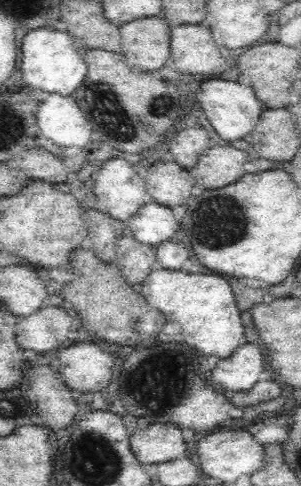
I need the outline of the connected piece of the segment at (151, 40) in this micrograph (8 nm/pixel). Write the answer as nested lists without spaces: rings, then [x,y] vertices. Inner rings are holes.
[[[145,17],[118,26],[120,52],[136,71],[153,72],[170,60],[170,25],[164,18]]]

